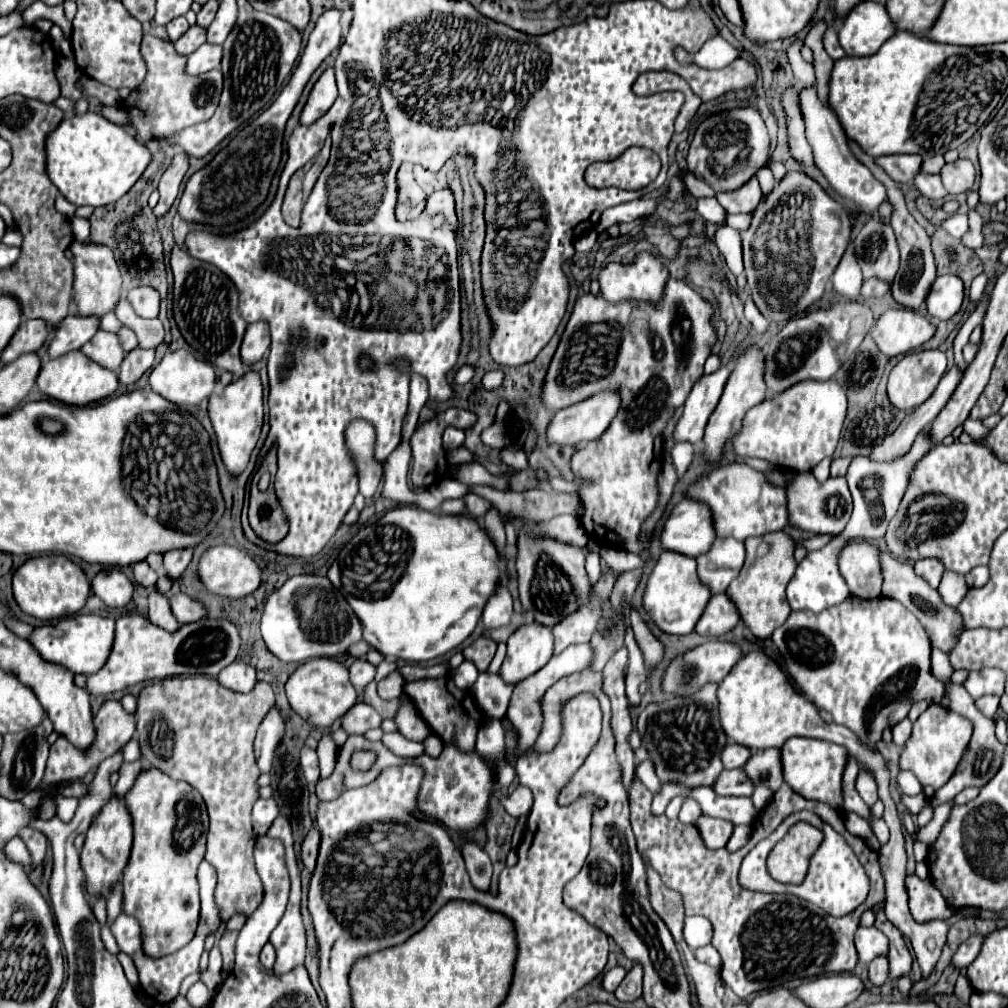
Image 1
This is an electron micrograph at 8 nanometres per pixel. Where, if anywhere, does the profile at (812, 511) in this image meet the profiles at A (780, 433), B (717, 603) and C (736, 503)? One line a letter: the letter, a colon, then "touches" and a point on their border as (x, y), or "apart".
A: touches (802, 471)
B: apart
C: touches (785, 505)

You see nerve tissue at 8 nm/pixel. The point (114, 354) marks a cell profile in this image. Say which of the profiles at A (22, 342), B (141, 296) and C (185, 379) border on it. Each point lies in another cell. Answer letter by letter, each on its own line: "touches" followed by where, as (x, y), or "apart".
A: apart
B: apart
C: apart

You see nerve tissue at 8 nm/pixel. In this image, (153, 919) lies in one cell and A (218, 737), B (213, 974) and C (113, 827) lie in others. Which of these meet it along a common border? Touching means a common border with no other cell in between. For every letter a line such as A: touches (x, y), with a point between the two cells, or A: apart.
A: touches (200, 796)
B: apart
C: touches (132, 839)

